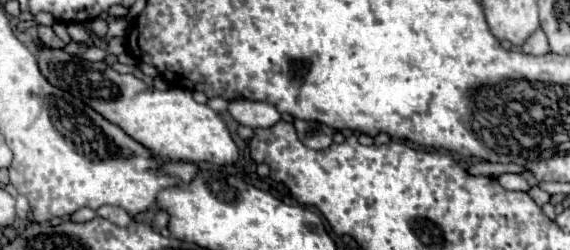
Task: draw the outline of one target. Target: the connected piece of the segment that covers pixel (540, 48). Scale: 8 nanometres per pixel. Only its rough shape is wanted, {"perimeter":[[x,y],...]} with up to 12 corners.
{"perimeter":[[537,30],[525,44],[525,54],[549,54],[547,38]]}

